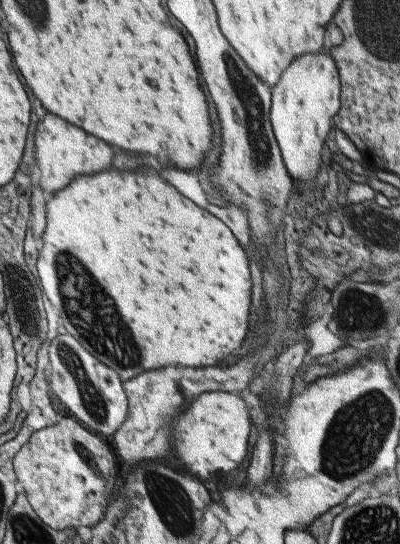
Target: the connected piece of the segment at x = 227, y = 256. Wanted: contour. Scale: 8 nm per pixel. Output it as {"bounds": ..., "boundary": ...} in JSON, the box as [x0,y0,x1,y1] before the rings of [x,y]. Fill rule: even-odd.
{"bounds":[38,170,250,380],"boundary":[[[146,170],[142,174],[138,172],[98,172],[96,176],[76,176],[72,184],[66,188],[56,191],[47,197],[45,206],[45,226],[42,234],[42,246],[40,246],[40,266],[38,266],[38,276],[40,276],[40,286],[44,296],[50,300],[50,304],[58,310],[60,324],[66,328],[66,332],[78,340],[88,354],[92,354],[98,362],[102,358],[102,364],[106,368],[112,368],[122,380],[128,380],[144,370],[150,368],[162,368],[162,366],[214,366],[218,360],[224,360],[234,348],[240,346],[248,332],[248,314],[250,314],[250,276],[248,276],[248,258],[244,248],[236,242],[236,238],[230,234],[230,230],[212,214],[206,210],[200,210],[194,206],[190,200],[186,200],[182,194],[178,194],[172,186],[168,186],[164,180],[154,170]],[[124,316],[124,324],[120,324],[124,330],[122,334],[118,332],[118,318]]]}

